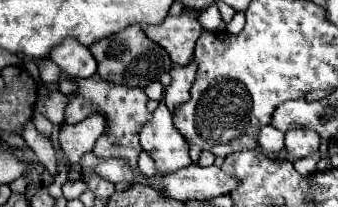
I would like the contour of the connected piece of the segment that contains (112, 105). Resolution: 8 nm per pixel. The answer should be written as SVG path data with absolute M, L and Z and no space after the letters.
M97 73L89 79L79 79L75 83L77 83L77 91L67 95L69 103L65 109L65 123L75 125L95 113L103 115L105 117L105 133L97 139L97 143L93 147L95 155L99 155L99 159L121 157L121 159L127 159L127 163L131 163L131 167L137 167L139 153L143 151L139 145L139 131L143 125L147 125L151 121L151 113L145 107L147 95L143 93L143 89L107 83L107 81L99 79Z

